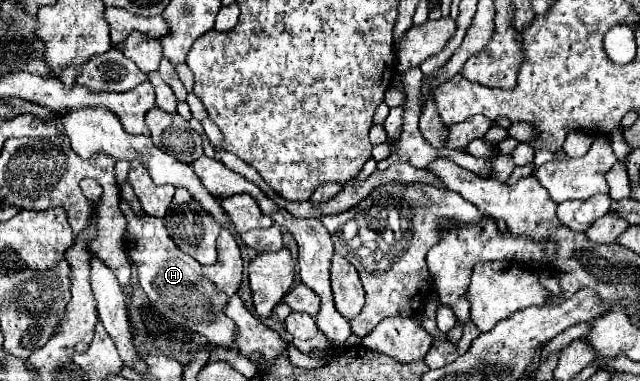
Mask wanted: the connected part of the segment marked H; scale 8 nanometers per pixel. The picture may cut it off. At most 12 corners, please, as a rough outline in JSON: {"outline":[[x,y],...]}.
{"outline":[[125,201],[127,255],[151,303],[231,347],[227,295]]}

